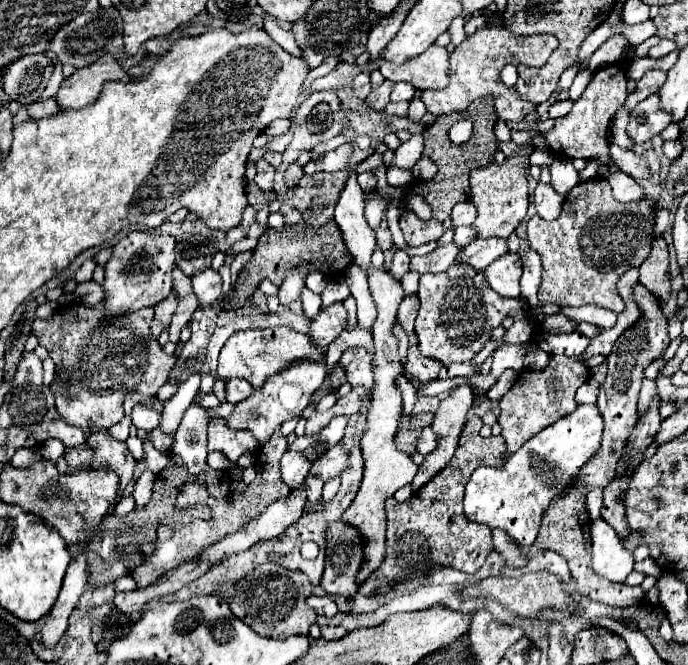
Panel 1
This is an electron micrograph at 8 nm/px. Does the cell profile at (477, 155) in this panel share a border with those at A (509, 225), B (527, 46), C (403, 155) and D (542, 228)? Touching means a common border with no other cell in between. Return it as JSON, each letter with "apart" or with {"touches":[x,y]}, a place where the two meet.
{"A":{"touches":[470,175]},"B":{"touches":[471,102]},"C":{"touches":[423,144]},"D":"apart"}

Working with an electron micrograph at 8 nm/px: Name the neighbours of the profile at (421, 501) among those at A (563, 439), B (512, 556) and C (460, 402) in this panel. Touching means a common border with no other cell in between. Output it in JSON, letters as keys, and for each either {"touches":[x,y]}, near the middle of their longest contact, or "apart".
{"A":{"touches":[464,492]},"B":{"touches":[491,539]},"C":{"touches":[451,456]}}

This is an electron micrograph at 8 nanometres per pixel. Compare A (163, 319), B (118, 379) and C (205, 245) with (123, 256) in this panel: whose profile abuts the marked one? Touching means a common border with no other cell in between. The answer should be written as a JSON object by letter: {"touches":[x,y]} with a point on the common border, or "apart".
{"A":{"touches":[162,299]},"B":{"touches":[120,315]},"C":{"touches":[175,254]}}

